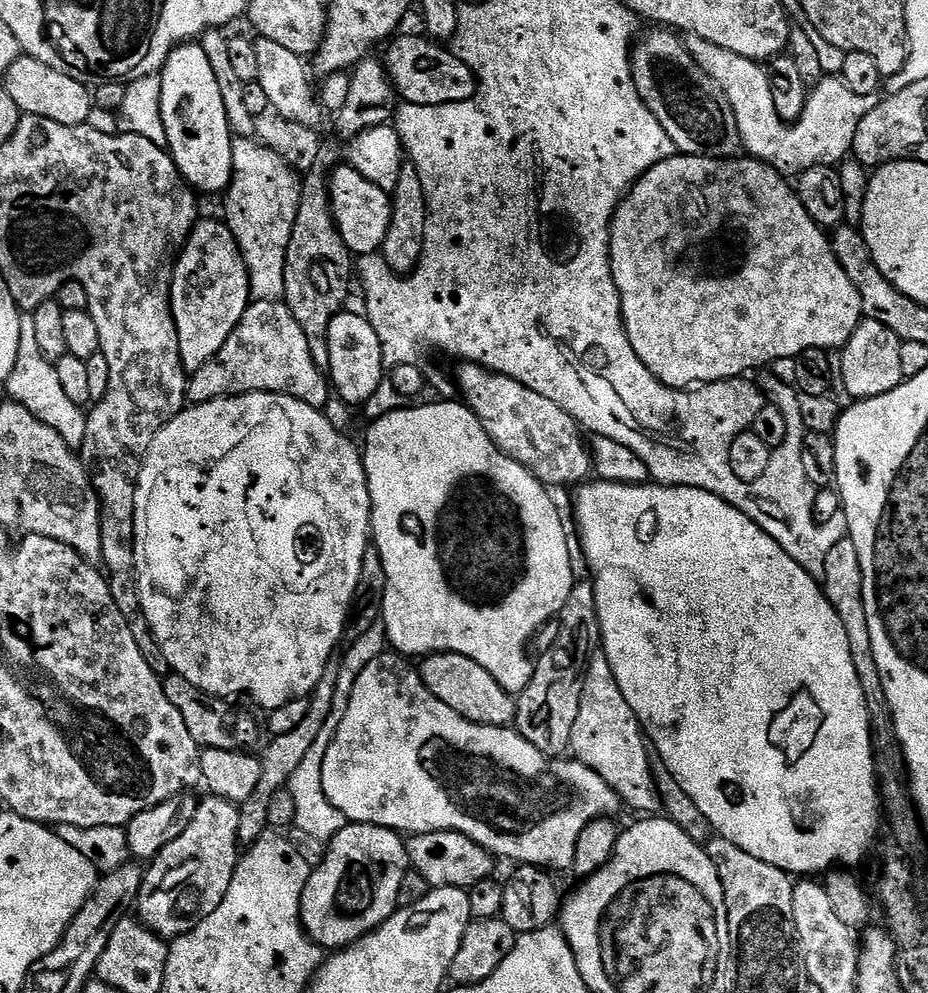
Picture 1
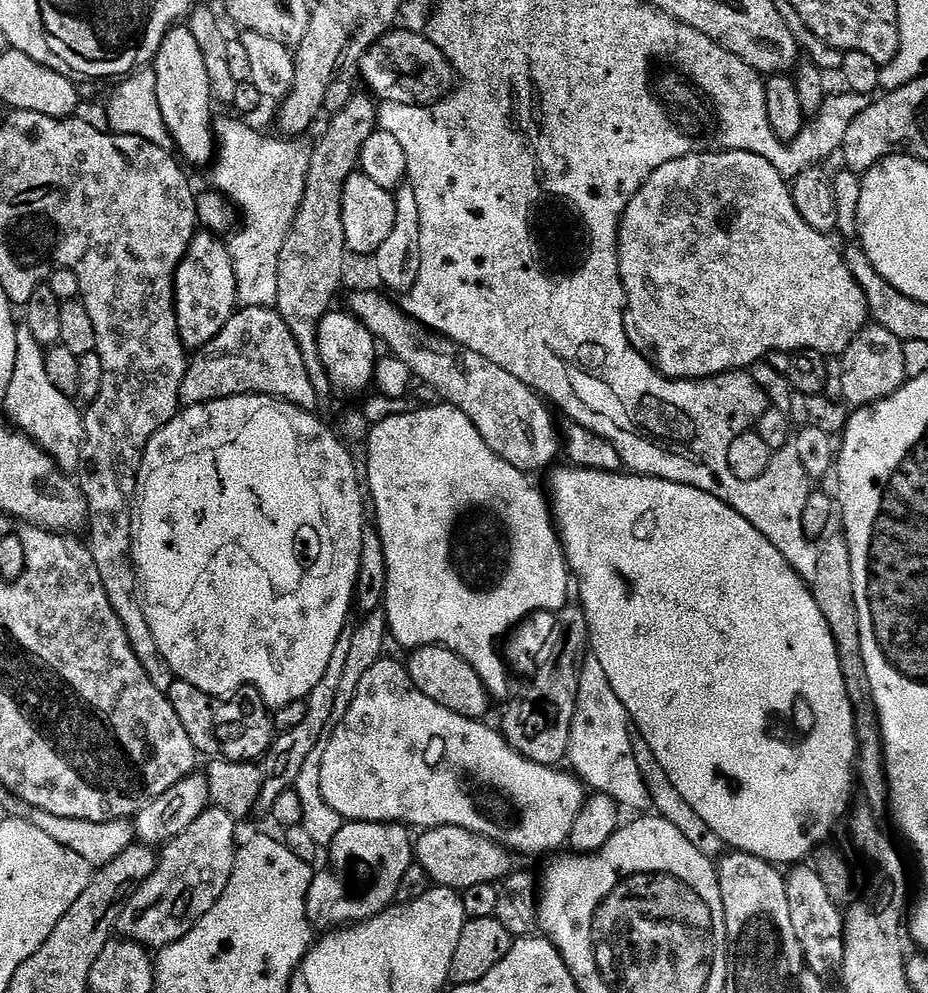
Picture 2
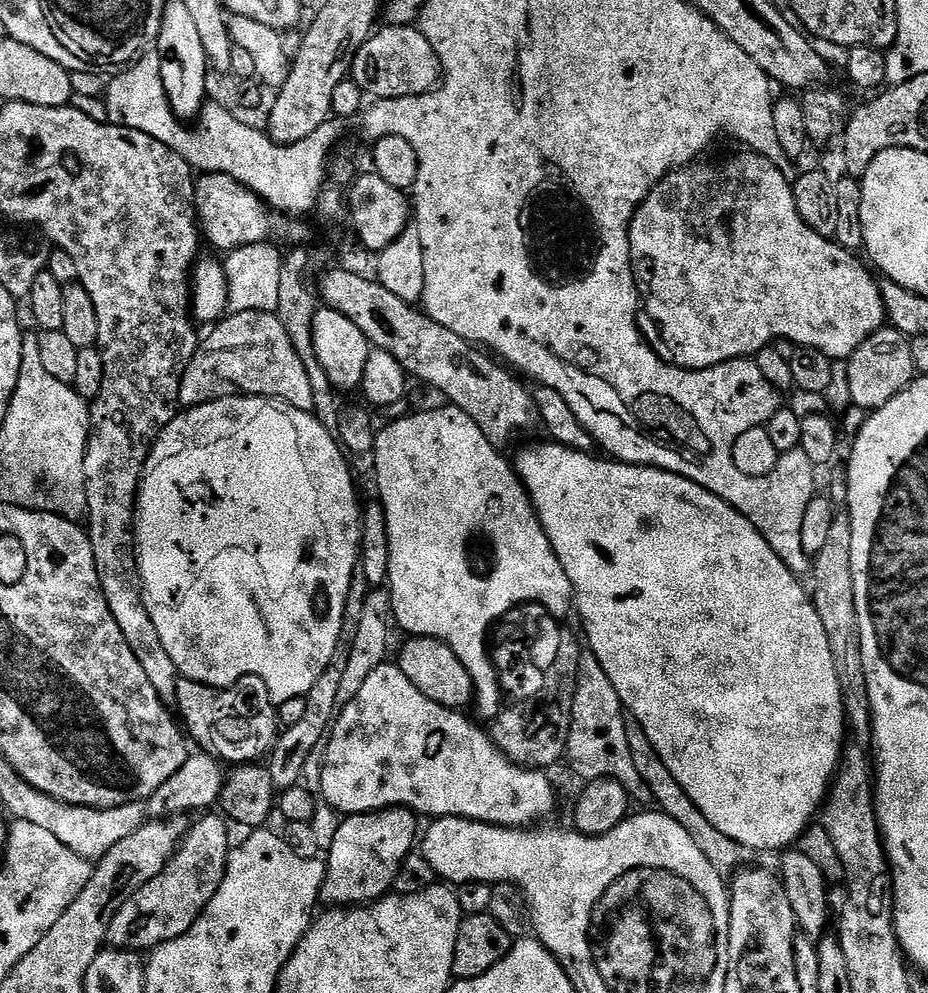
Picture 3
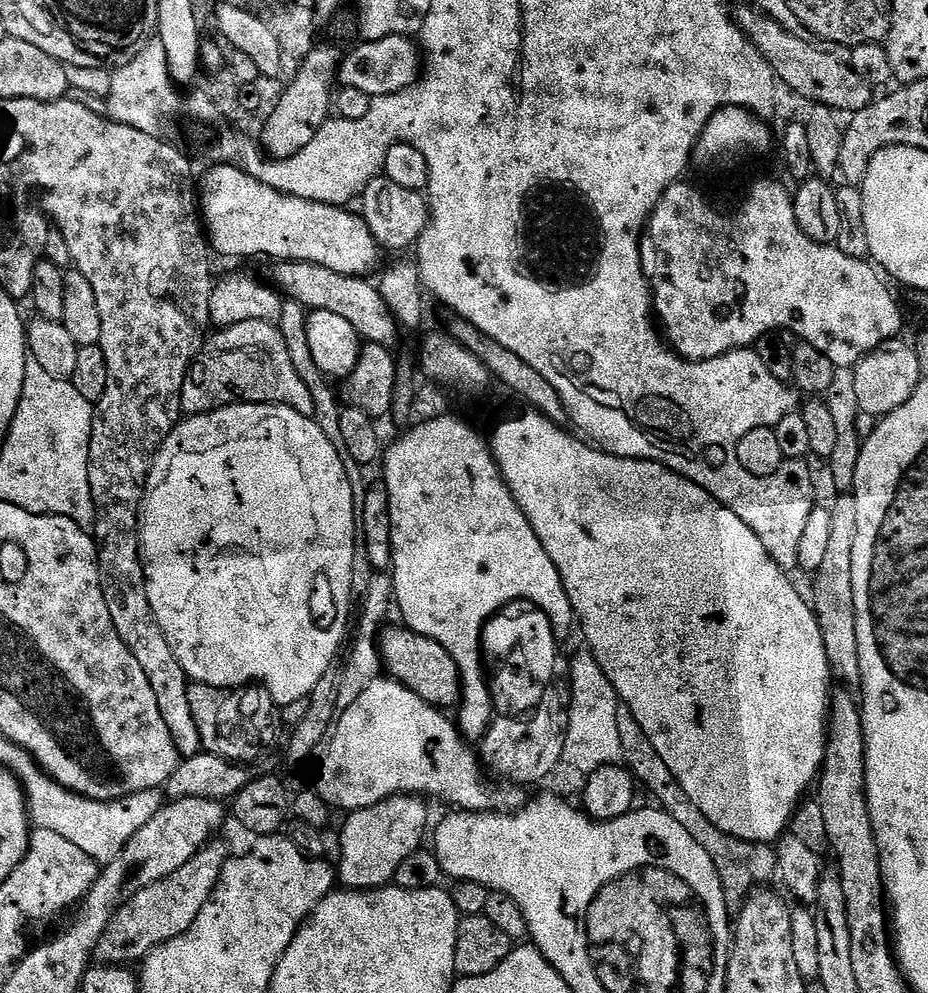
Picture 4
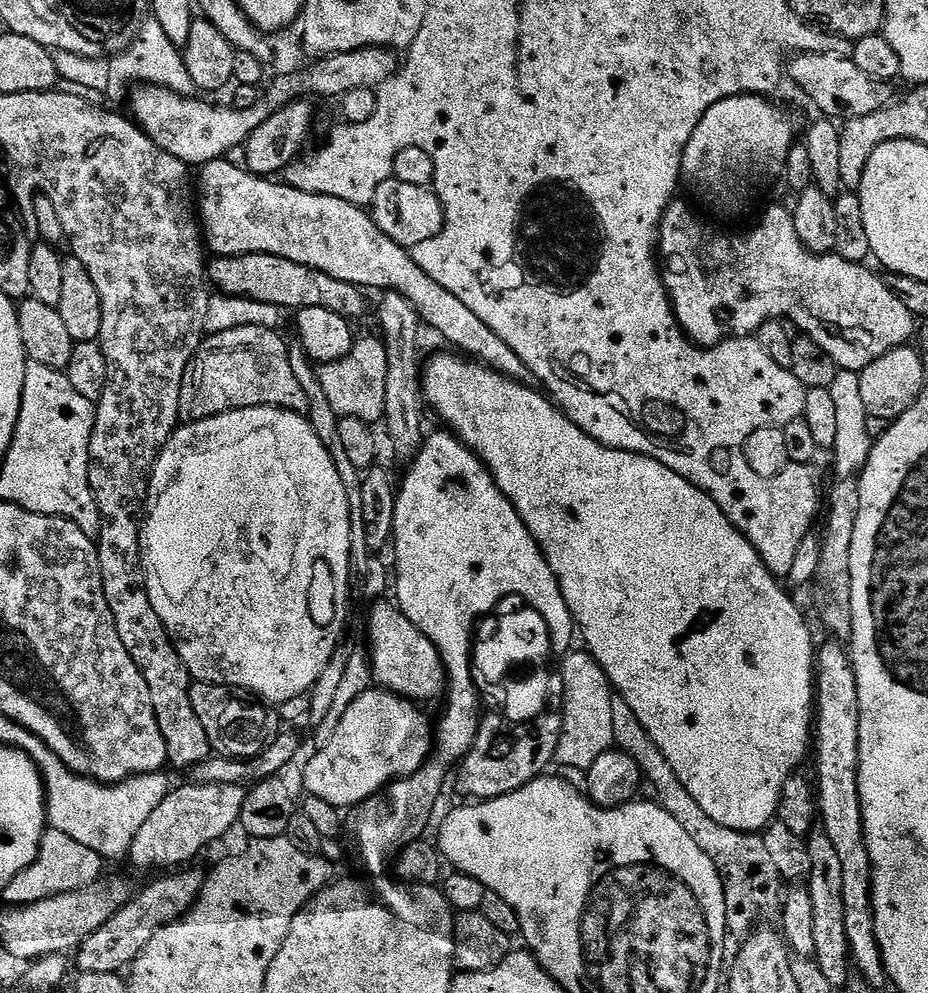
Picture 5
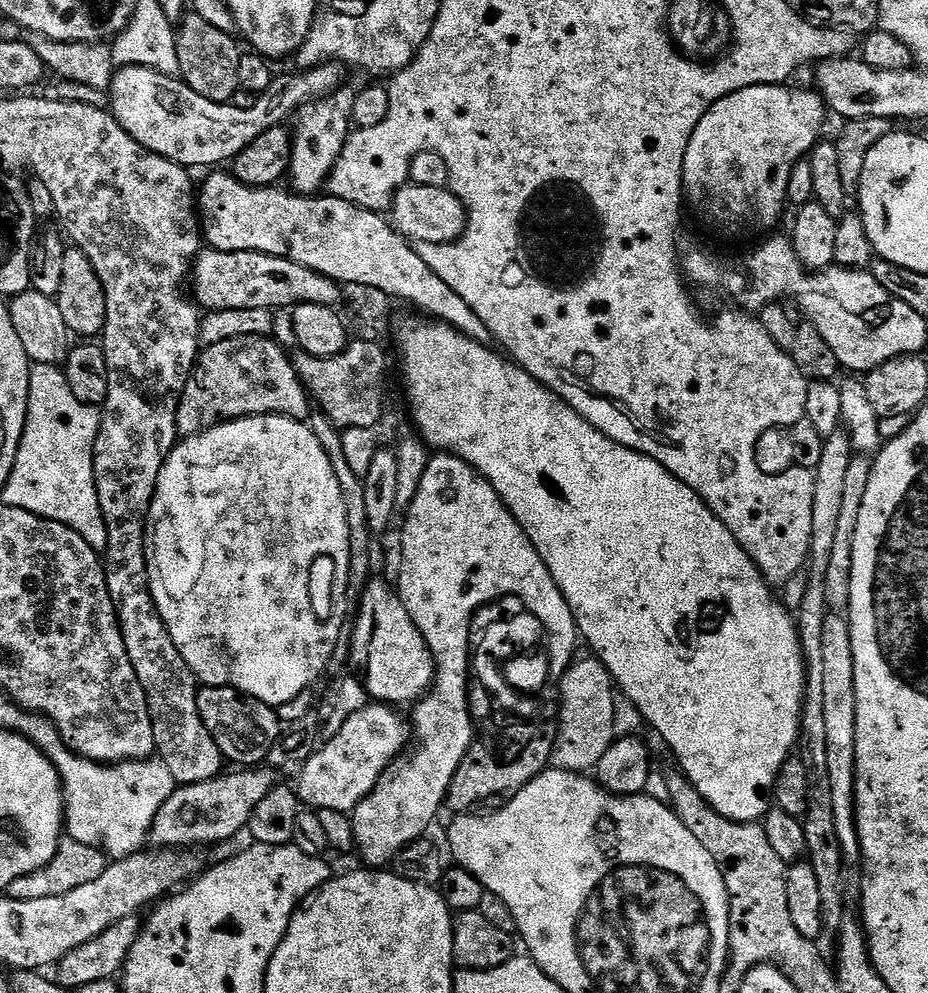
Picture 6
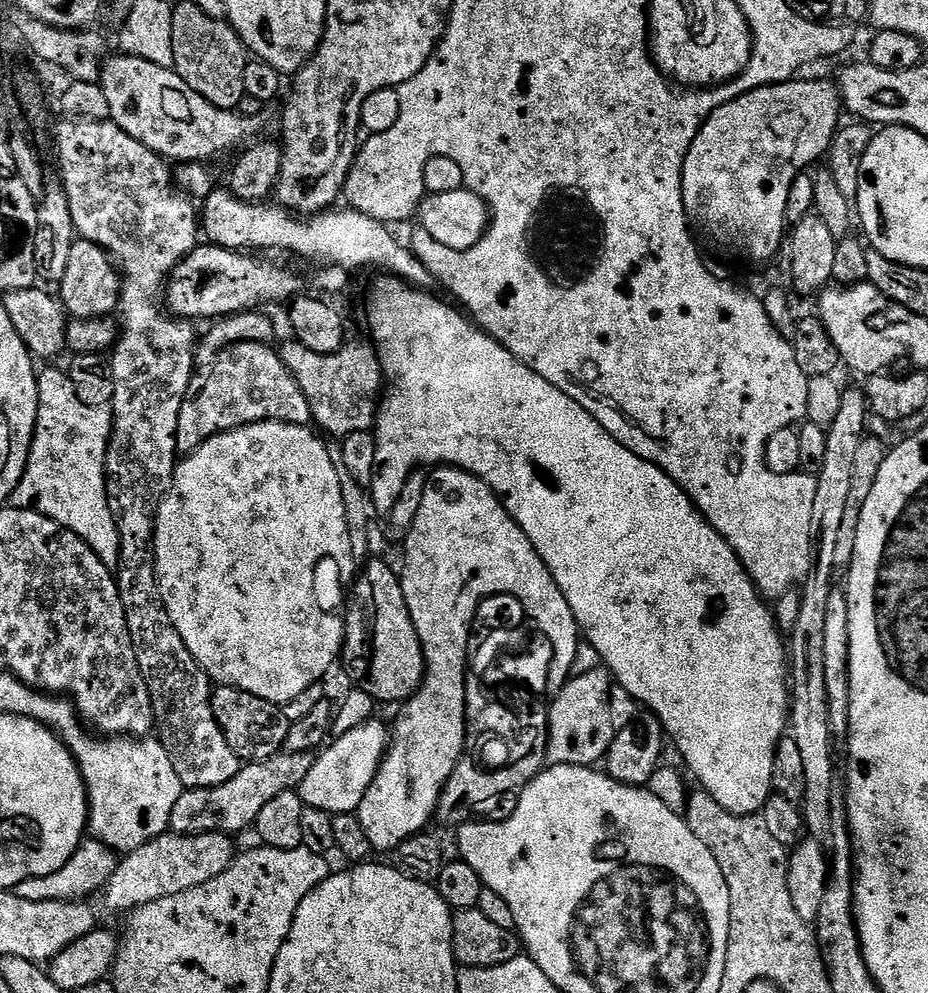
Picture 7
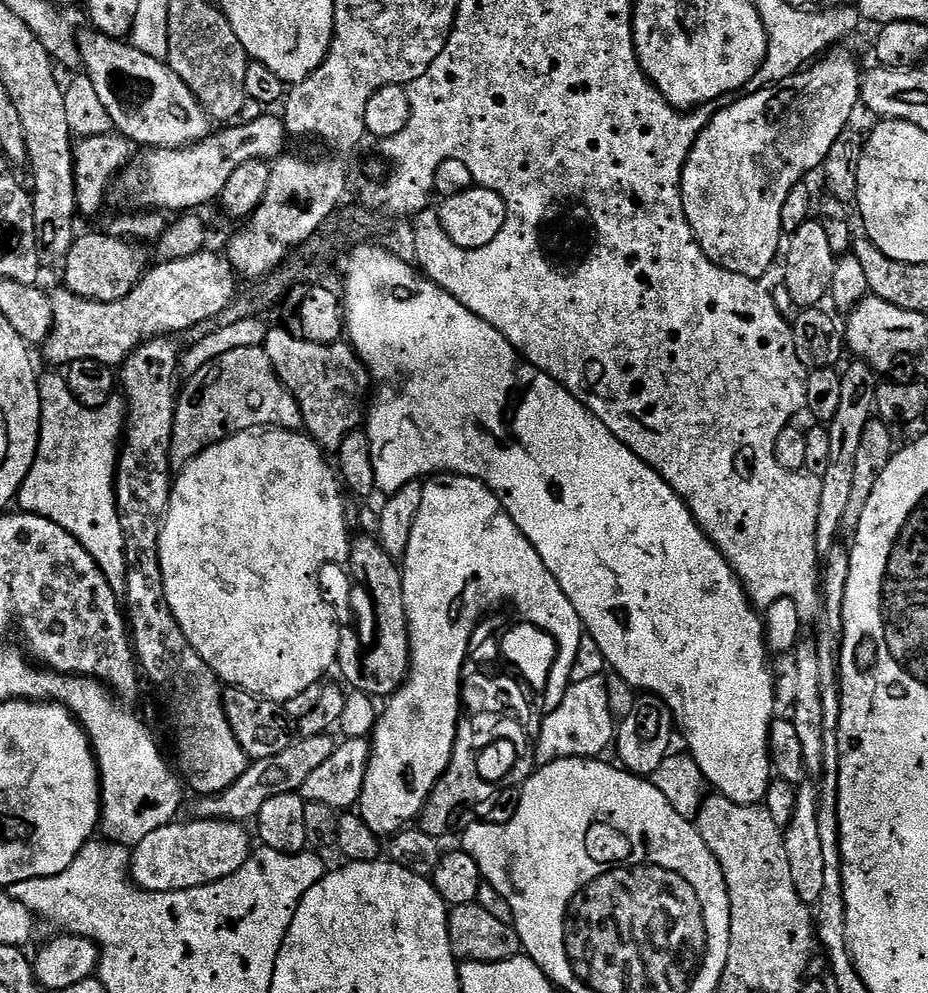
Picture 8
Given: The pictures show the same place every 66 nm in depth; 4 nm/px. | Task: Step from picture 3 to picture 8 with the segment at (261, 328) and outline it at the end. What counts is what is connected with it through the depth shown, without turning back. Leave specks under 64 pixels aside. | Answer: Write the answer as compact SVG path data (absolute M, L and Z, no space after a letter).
M263 347L230 350L230 354L222 354L211 364L199 368L187 377L186 383L188 385L185 388L183 385L178 392L172 427L173 469L183 468L233 432L263 430L269 426L289 430L304 427L298 402L278 378Z

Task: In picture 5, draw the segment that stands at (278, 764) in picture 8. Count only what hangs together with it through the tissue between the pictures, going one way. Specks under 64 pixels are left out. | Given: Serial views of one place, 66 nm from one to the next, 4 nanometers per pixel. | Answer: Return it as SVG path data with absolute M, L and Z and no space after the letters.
M187 782L181 788L173 787L168 796L154 809L154 814L147 818L139 830L137 837L127 852L127 859L132 859L136 868L164 868L160 870L176 870L187 865L207 844L220 840L233 827L239 825L242 806L248 793L243 784L198 784Z

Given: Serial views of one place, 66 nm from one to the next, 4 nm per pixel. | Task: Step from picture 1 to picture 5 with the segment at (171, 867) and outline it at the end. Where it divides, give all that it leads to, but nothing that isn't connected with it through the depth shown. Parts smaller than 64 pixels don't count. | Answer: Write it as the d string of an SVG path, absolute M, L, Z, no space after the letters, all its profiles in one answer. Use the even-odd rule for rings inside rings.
M191 868L177 871L175 874L161 875L164 876L161 880L146 885L141 892L139 889L128 903L122 905L101 928L94 930L94 934L90 934L90 938L86 938L80 947L75 949L75 967L77 964L80 972L90 974L123 973L135 962L138 954L146 950L146 942L154 938L157 930L183 916L200 897L206 876L198 869ZM188 870L189 872L184 872Z

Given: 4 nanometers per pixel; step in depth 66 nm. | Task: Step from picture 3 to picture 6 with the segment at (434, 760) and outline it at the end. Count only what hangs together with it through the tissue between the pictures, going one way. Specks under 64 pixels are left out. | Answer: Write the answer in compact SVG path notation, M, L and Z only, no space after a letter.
M369 702L362 710L358 710L358 714L351 716L346 722L346 726L342 726L342 730L338 730L338 734L334 734L334 738L323 741L310 759L303 761L302 767L299 769L301 772L298 795L309 809L326 808L351 813L352 809L358 806L358 802L362 802L362 798L371 794L378 778L382 778L382 774L391 766L392 761L405 751L410 740L409 725L406 723L405 717L403 720L396 712L399 711L387 704Z

